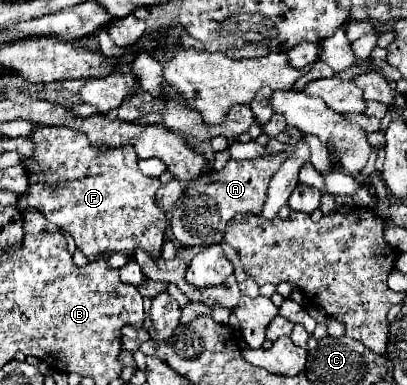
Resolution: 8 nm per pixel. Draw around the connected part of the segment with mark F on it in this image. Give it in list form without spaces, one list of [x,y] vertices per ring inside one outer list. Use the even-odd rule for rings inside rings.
[[[43,126],[33,134],[35,144],[35,156],[23,158],[23,166],[27,168],[29,188],[19,198],[17,206],[27,208],[33,206],[39,210],[49,222],[59,226],[61,230],[71,232],[75,238],[77,248],[89,258],[99,258],[101,252],[109,254],[127,254],[133,256],[135,248],[143,248],[153,258],[161,256],[161,244],[165,234],[165,214],[157,206],[157,190],[161,186],[159,178],[145,176],[137,168],[137,154],[131,146],[119,146],[119,148],[95,148],[89,140],[85,140],[85,134],[71,128],[57,128],[57,126]]]

